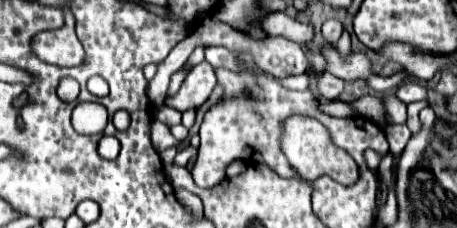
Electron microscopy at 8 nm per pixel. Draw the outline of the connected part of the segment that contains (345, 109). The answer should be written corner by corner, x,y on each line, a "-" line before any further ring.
340,100
338,102
318,102
318,106
324,108
324,114
332,114
332,116
344,116
344,118
348,118
348,116
354,114
354,110
348,104
340,102

